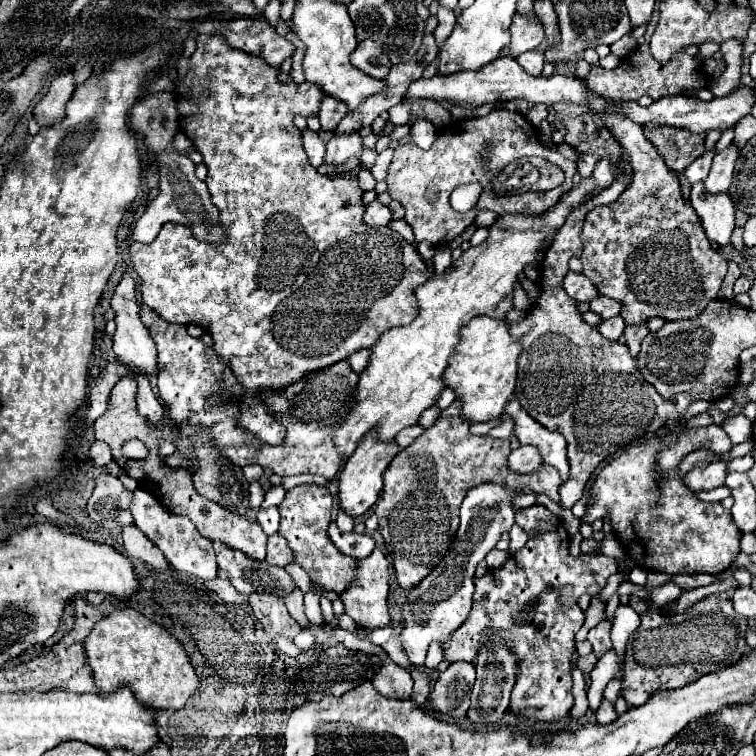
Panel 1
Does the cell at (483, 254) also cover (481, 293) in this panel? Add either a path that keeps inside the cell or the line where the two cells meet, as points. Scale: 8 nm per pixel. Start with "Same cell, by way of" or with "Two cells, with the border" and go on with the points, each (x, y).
Same cell, by way of (484, 274)

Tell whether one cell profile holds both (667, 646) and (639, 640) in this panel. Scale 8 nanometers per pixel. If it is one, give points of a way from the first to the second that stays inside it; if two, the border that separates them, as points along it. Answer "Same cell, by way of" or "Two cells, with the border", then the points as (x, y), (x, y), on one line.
Same cell, by way of (653, 644)

